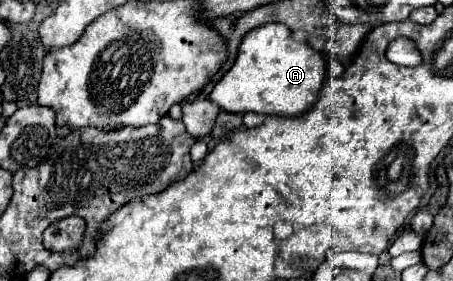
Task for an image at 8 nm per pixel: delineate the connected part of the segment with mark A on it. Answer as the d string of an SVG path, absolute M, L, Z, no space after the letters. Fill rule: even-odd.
M264 24L264 28L254 28L240 44L238 58L234 66L222 76L222 80L214 86L210 100L214 100L222 110L246 114L270 114L270 116L300 116L308 112L316 100L318 92L322 90L322 84L326 82L326 66L328 60L322 52L316 52L306 42L296 42L292 38L292 32L284 24Z

